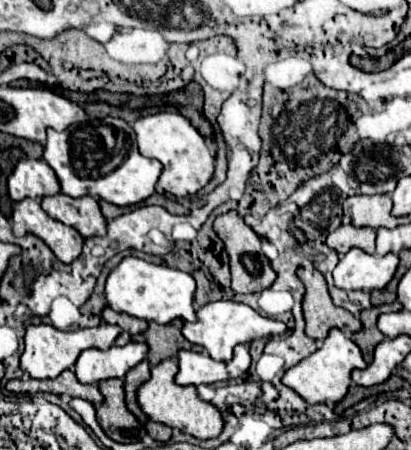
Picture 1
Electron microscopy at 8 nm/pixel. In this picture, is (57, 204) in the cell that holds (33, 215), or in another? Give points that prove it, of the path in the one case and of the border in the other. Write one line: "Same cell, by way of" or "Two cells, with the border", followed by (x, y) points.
Two cells, with the border (40, 201), (42, 209), (52, 219), (57, 219), (60, 223), (64, 223), (64, 225), (74, 227), (85, 238)

